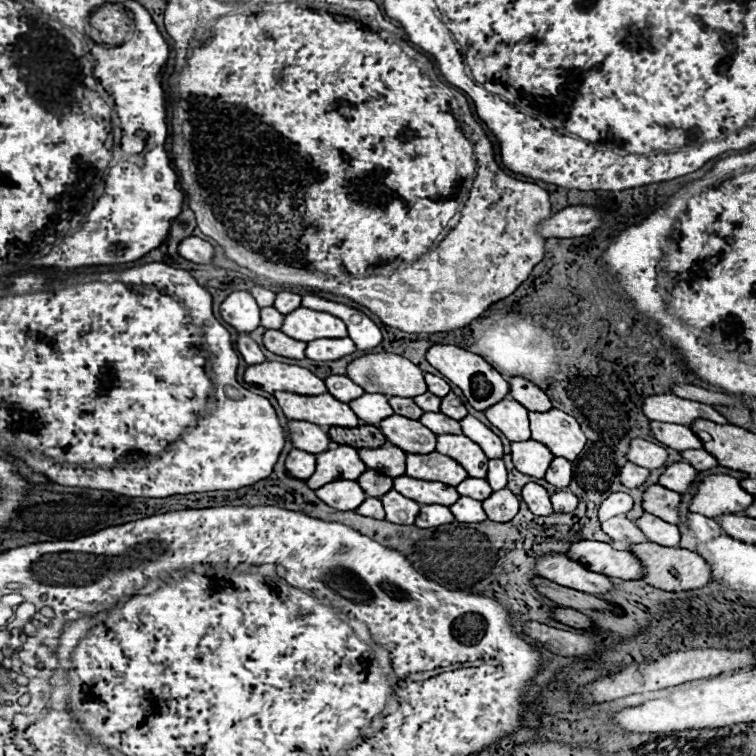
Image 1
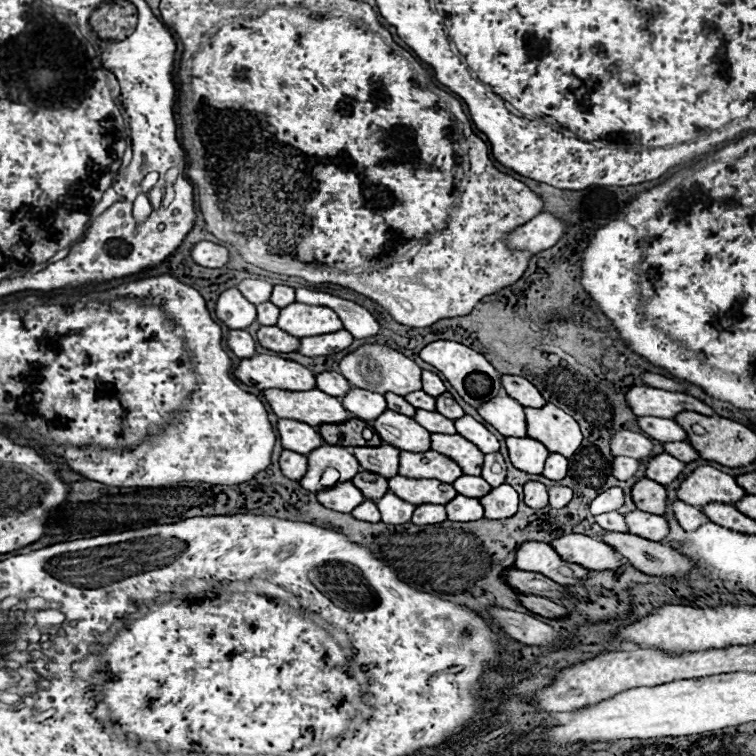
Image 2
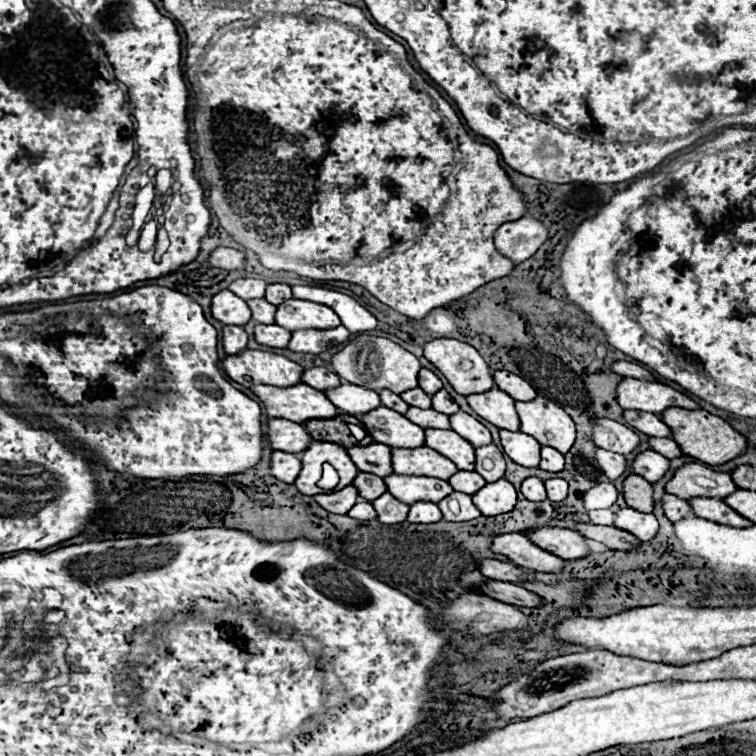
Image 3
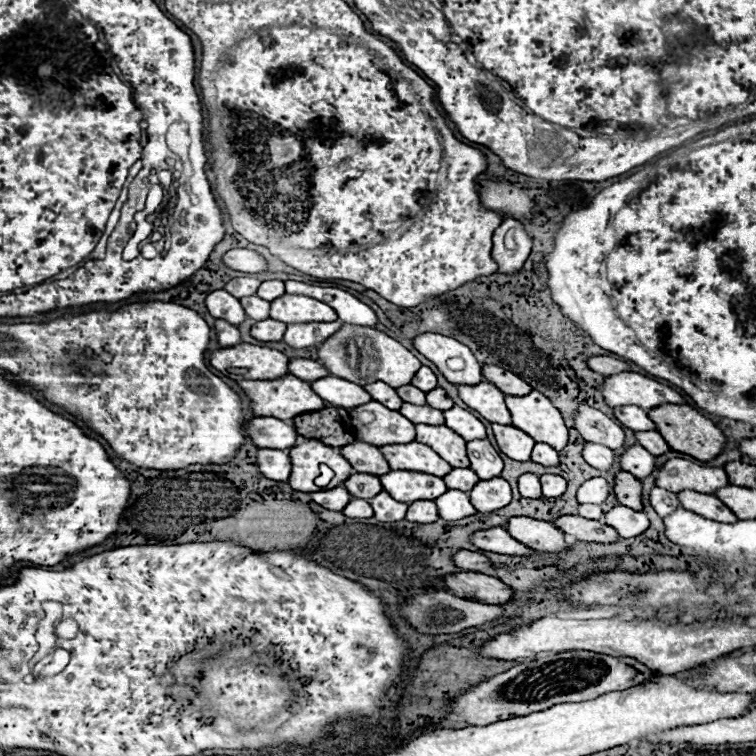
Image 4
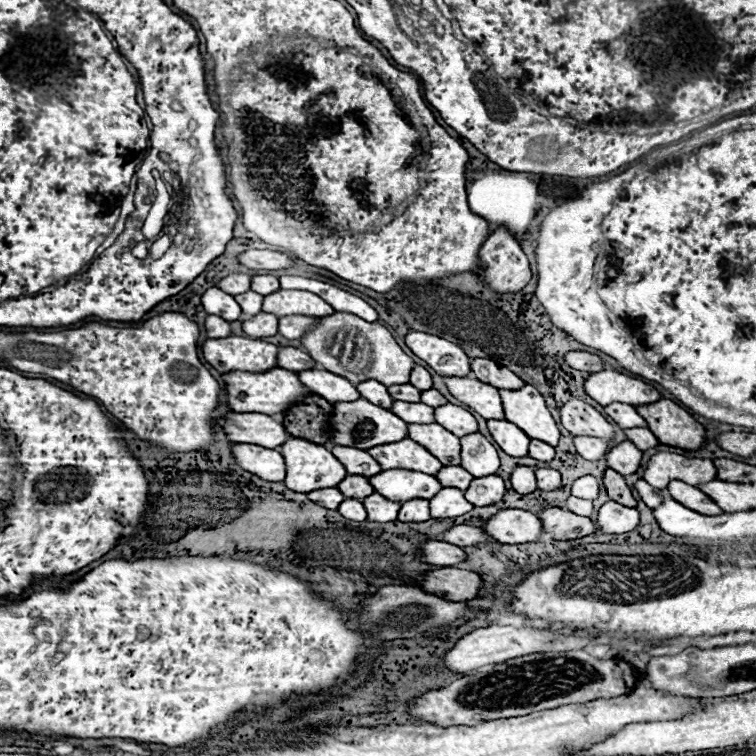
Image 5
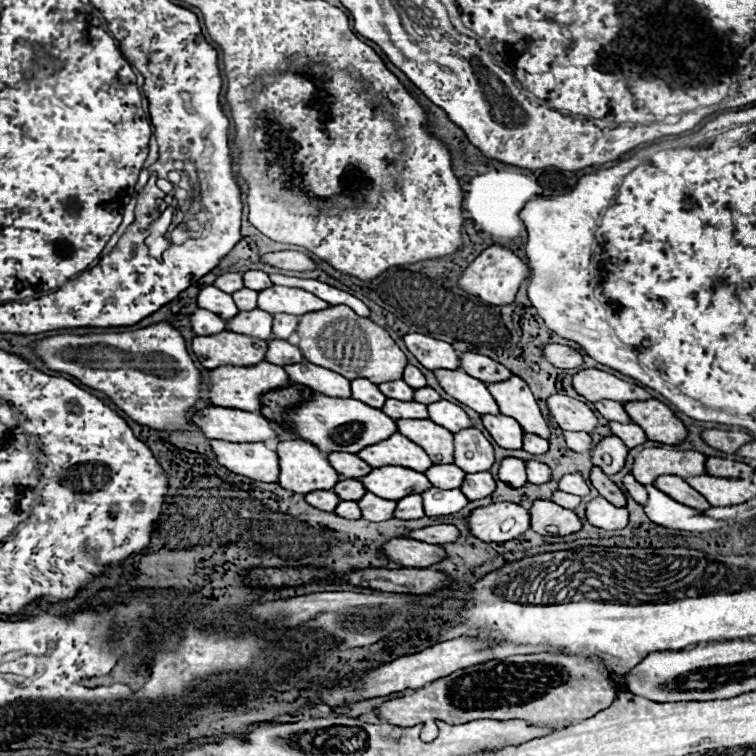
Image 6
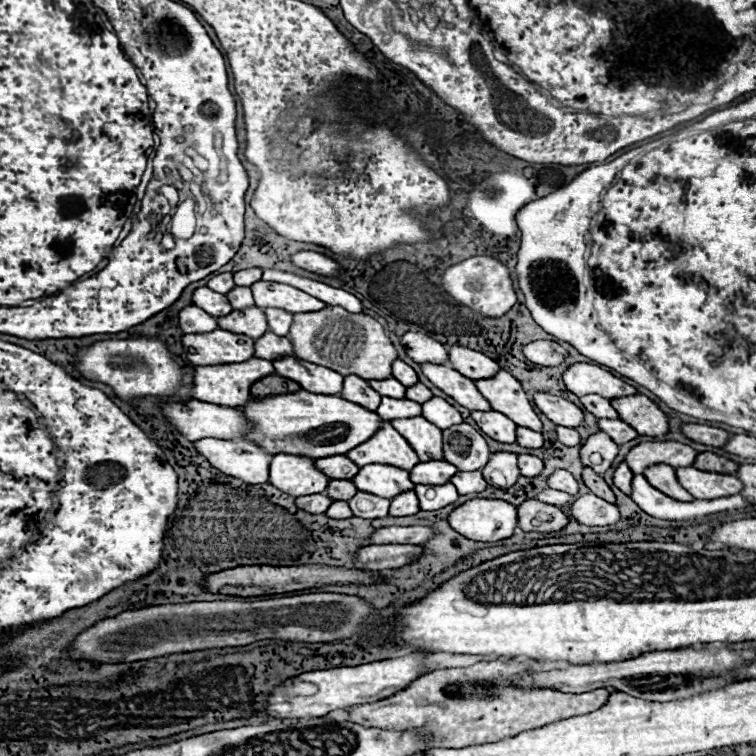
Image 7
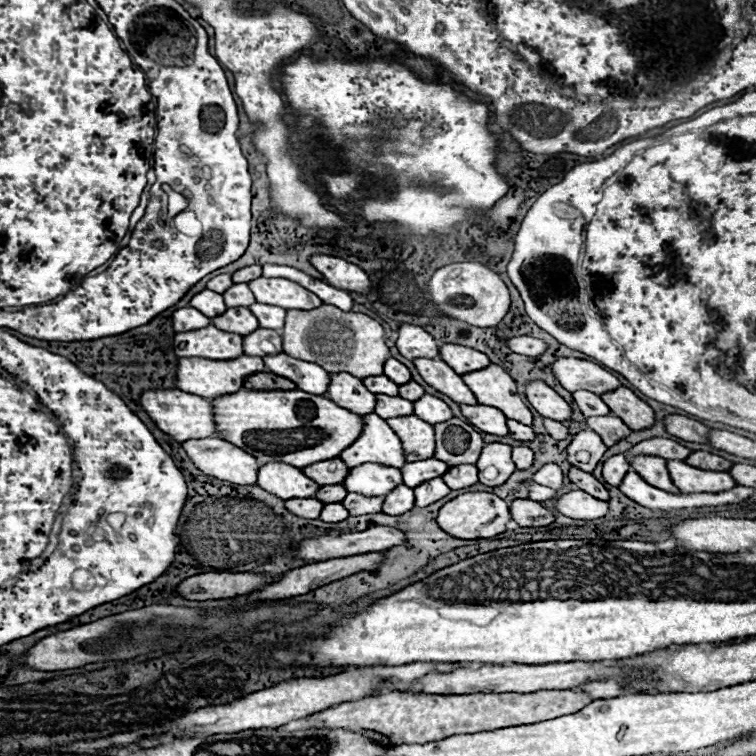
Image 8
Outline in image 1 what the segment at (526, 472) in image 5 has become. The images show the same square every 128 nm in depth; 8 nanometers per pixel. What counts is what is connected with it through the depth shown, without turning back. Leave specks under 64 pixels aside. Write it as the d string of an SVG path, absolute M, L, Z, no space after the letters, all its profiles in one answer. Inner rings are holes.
M528 482L522 488L522 494L520 496L528 504L530 512L534 512L536 516L550 516L554 512L552 510L552 502L550 502L550 494L540 484Z

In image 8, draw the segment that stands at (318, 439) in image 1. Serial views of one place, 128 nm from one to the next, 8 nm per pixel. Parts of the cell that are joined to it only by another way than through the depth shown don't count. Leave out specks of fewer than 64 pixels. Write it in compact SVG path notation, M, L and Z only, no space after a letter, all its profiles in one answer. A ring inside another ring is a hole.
M148 390L140 398L144 410L148 416L156 422L156 426L172 436L174 440L190 440L194 436L212 436L216 434L216 420L214 420L214 408L212 402L182 390Z

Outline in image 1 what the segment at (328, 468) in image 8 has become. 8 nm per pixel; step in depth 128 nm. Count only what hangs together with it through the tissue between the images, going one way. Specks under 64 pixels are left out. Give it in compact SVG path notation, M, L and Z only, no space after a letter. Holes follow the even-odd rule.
M382 446L382 448L362 448L358 450L364 464L372 470L378 470L380 474L386 474L390 478L404 476L406 472L406 452L396 446Z

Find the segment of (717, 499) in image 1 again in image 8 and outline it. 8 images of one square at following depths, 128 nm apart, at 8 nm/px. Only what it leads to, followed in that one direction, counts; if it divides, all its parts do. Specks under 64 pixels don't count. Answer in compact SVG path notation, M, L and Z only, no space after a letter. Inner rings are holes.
M650 438L630 448L626 452L626 458L630 460L630 456L644 456L644 454L662 456L664 460L686 460L686 456L690 456L690 450L668 438Z

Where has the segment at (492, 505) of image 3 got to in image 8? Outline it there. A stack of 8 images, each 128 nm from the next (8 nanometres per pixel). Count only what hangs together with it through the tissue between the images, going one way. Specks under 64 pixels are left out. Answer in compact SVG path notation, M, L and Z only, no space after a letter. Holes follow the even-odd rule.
M470 464L454 466L454 468L450 468L442 478L446 480L446 484L448 484L452 490L468 488L468 486L478 484L478 468L476 468L476 466L470 466Z

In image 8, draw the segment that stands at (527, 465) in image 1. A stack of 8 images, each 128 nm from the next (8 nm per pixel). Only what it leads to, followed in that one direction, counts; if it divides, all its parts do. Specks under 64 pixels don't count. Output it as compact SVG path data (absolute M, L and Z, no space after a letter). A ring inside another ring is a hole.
M460 404L462 414L470 420L470 424L474 424L476 428L480 428L486 434L494 434L494 436L508 436L508 426L506 426L506 416L492 406L484 406L484 404L476 404L476 406L468 406L468 404Z

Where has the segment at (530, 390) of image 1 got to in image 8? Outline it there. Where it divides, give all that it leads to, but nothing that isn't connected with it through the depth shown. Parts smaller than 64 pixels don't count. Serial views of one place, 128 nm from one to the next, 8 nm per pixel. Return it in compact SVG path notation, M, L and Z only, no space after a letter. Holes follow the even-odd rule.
M442 344L440 346L440 358L450 364L458 374L462 372L474 372L474 368L486 368L490 360L472 348L464 348L460 344Z

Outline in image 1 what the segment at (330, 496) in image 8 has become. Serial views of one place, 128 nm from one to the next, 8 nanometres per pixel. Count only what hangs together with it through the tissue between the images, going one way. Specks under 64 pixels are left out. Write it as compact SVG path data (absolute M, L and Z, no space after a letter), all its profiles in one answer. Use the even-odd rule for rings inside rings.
M366 470L358 478L358 484L362 484L362 490L366 492L366 496L384 496L388 490L392 490L392 478L382 476L380 472L374 472L374 470Z

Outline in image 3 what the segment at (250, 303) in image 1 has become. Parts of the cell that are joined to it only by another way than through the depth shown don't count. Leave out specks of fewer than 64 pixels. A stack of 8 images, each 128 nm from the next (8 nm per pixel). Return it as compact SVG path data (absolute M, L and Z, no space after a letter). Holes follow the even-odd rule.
M222 290L212 298L212 316L222 324L248 324L252 312L248 302L234 296L230 290Z

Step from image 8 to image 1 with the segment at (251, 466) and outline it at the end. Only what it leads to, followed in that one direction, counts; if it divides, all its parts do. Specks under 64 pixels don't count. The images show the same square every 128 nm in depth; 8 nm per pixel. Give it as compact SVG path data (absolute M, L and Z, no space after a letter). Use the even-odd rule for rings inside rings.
M294 448L286 458L286 468L290 470L290 474L302 480L308 480L308 476L314 472L314 466L316 466L316 454L304 450Z

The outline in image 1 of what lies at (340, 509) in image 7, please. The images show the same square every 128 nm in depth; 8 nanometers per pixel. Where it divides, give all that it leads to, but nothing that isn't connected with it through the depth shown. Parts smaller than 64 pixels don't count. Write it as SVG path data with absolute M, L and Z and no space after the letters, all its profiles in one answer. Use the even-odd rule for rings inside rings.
M366 498L358 508L356 512L360 516L370 516L370 518L376 518L376 520L382 520L384 518L384 508L382 508L382 502L378 498Z

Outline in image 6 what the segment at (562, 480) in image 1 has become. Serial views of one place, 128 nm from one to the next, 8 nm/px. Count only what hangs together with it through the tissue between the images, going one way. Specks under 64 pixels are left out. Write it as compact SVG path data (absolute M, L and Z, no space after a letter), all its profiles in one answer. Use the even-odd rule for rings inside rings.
M524 434L524 450L530 452L530 454L546 454L550 448L548 440L536 436L536 434Z

